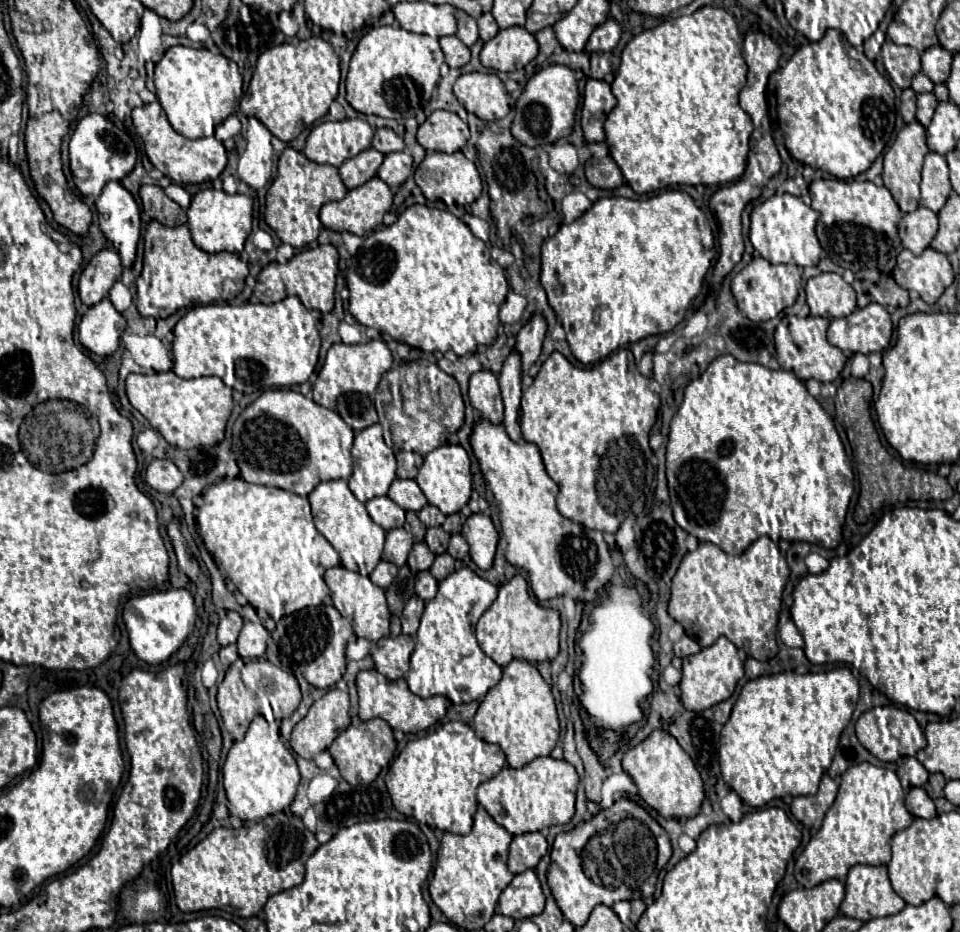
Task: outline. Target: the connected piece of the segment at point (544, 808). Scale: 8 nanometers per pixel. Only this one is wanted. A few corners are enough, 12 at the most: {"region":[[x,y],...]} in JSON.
{"region":[[541,756],[505,766],[477,802],[513,836],[567,824],[579,776]]}

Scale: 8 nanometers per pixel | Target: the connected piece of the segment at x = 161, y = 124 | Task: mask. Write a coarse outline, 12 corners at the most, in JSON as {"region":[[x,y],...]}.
{"region":[[161,104],[131,114],[153,166],[175,184],[219,178],[227,151],[214,136],[177,134]]}

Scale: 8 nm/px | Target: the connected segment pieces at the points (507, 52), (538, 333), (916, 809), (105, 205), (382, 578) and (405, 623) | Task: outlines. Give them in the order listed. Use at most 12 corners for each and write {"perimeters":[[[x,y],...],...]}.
{"perimeters":[[[523,26],[485,42],[481,64],[521,70],[539,52]],[[541,314],[517,334],[523,372],[541,354],[547,320]],[[911,788],[905,806],[917,818],[937,816],[923,788]],[[121,182],[95,200],[99,226],[125,268],[141,238],[141,214]],[[381,560],[369,574],[373,584],[387,588],[395,576],[397,566]],[[413,596],[401,614],[402,633],[415,636],[425,602]]]}

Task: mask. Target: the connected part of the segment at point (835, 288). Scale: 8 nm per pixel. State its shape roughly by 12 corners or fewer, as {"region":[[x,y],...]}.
{"region":[[835,272],[807,280],[813,316],[857,310],[853,288]]}

